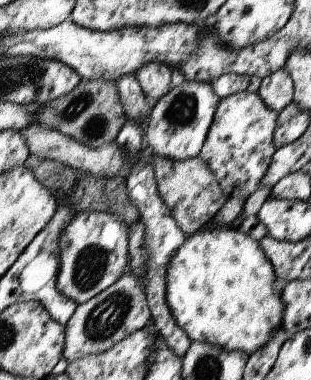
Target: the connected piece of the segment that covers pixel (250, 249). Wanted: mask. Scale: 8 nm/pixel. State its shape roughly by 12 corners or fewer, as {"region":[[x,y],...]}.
{"region":[[186,237],[166,302],[191,342],[264,350],[287,304],[262,244]]}

